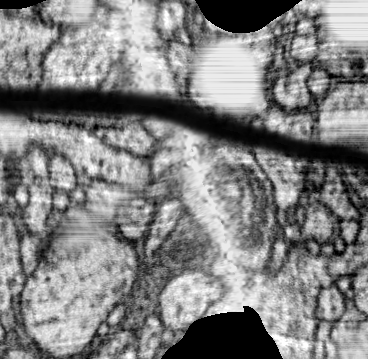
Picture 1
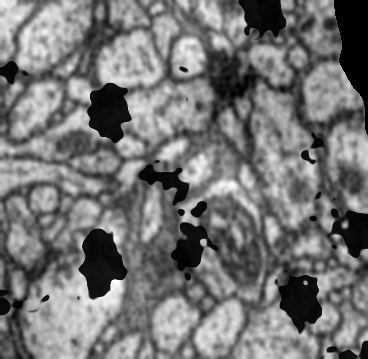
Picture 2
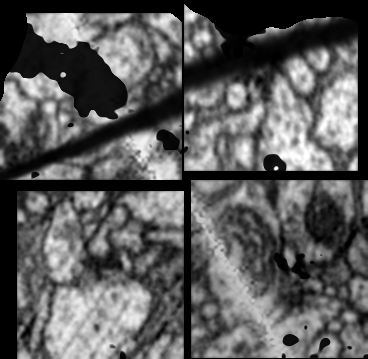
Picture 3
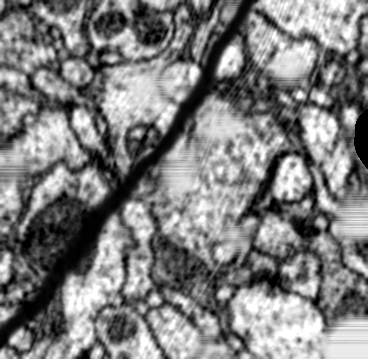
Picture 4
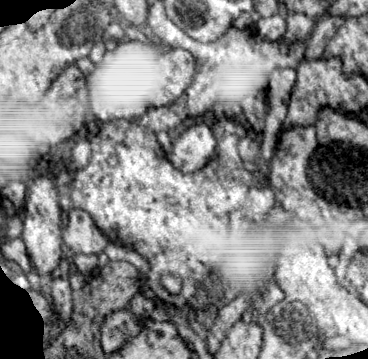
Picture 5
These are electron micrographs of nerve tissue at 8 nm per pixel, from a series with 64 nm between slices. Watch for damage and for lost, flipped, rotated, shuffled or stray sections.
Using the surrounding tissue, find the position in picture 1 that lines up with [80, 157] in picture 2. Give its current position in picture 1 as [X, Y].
[103, 126]

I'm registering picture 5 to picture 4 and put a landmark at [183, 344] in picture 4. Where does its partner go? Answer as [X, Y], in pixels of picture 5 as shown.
[240, 357]

